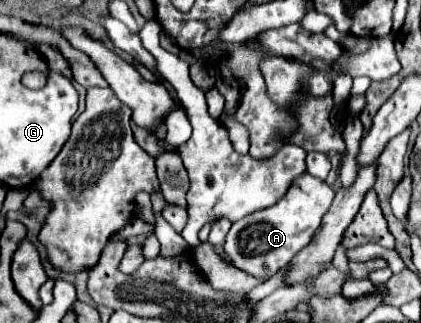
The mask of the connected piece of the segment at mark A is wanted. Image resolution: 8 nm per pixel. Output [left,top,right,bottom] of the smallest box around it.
[223,173,335,279]

